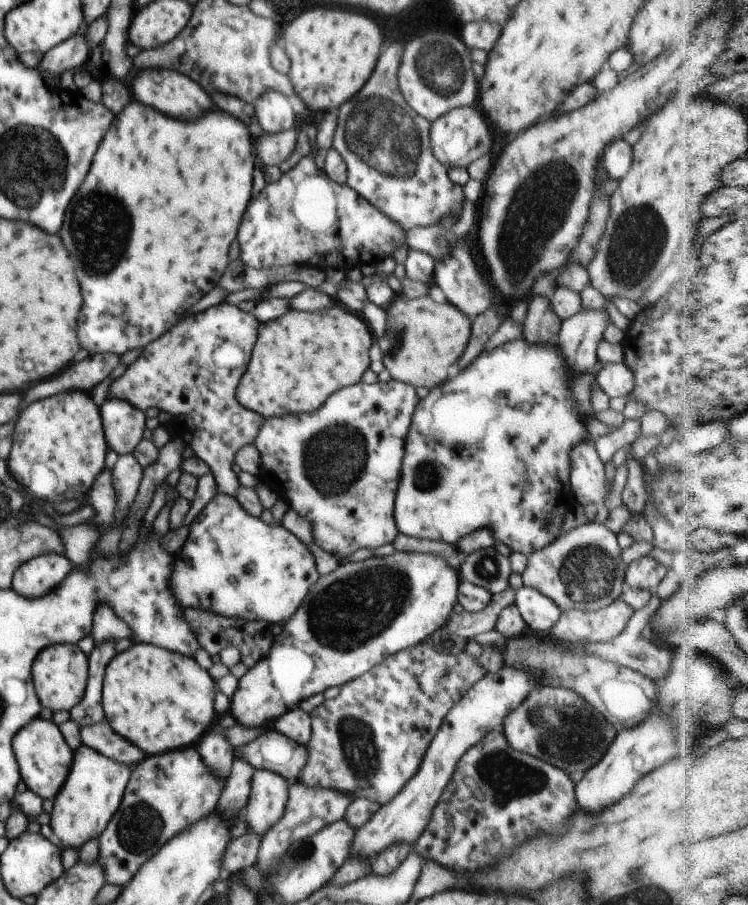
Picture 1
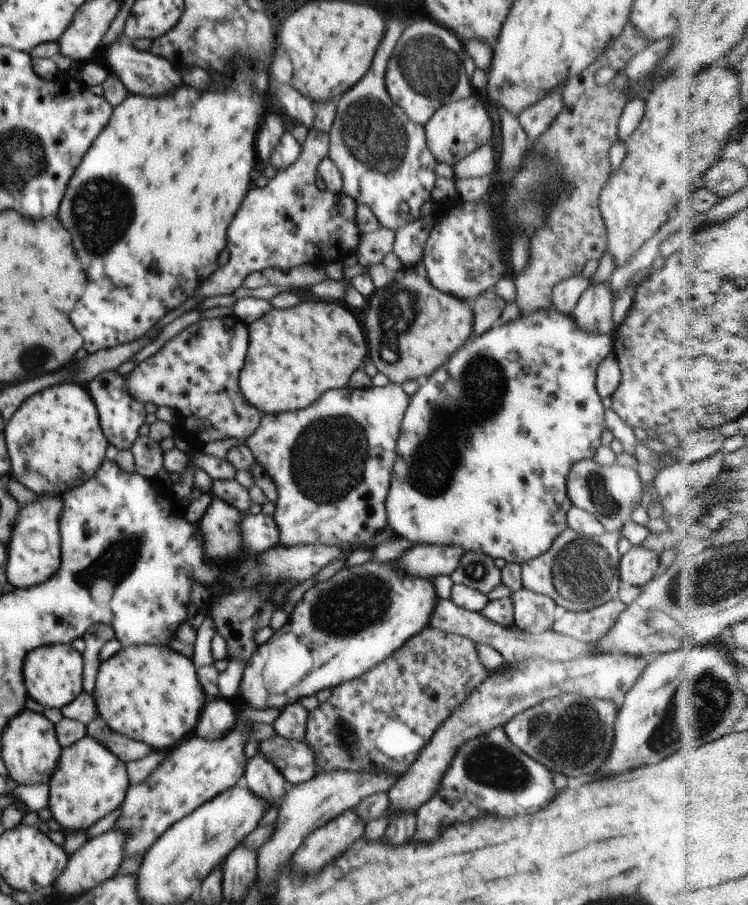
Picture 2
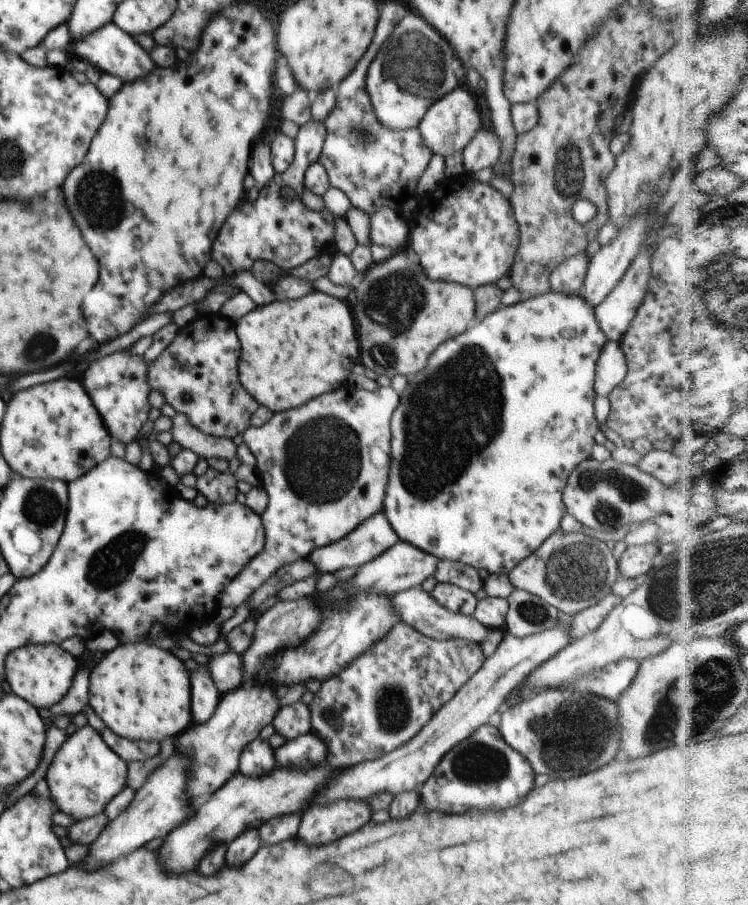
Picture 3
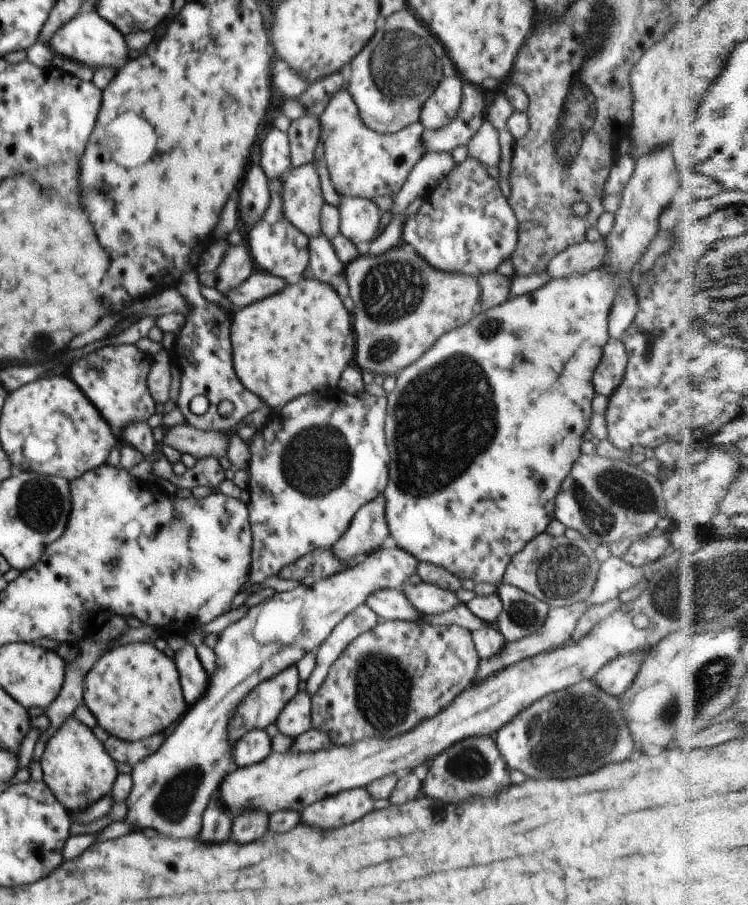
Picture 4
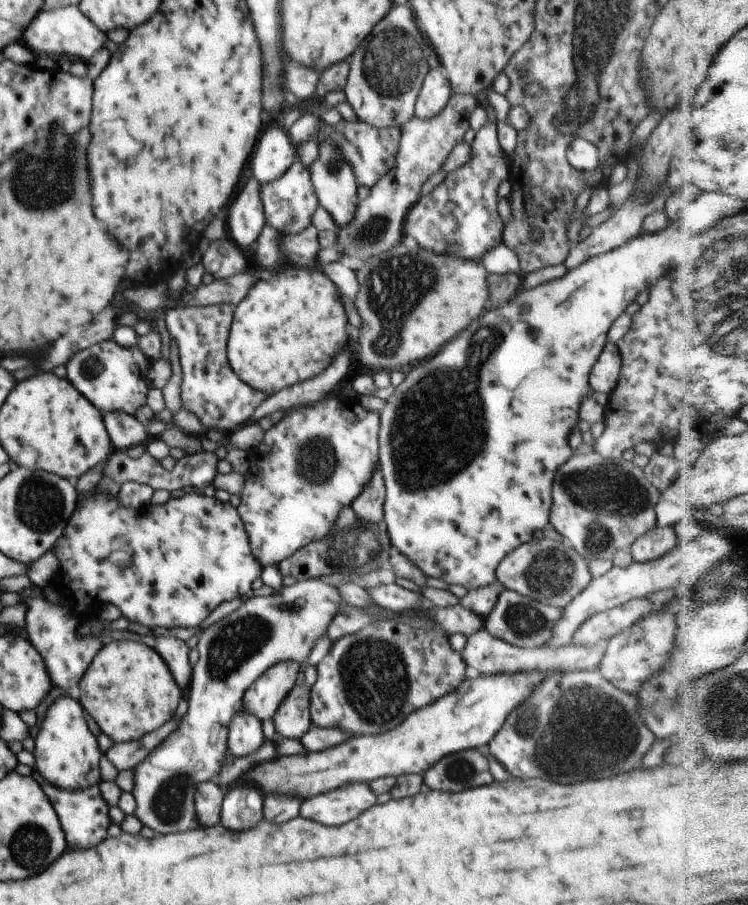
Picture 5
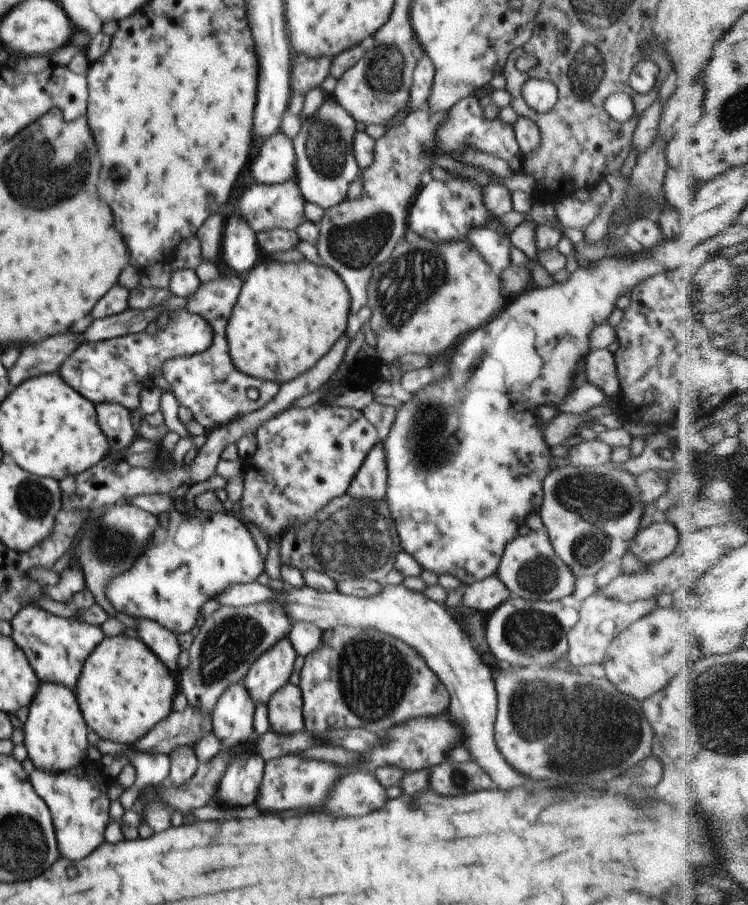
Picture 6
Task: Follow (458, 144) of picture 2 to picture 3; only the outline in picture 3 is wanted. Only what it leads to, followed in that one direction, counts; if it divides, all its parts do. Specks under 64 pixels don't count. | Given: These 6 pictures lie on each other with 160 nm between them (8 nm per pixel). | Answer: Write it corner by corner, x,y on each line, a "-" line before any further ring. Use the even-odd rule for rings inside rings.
458,87
434,102
418,127
423,136
423,141
433,154
445,158
456,154
456,152
463,152
467,144
481,130
481,126
480,111
476,107
476,99
468,91

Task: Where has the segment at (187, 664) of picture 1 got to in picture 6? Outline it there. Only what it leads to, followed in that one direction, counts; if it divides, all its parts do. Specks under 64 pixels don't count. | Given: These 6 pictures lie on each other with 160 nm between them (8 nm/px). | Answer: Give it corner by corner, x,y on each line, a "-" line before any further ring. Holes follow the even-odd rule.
132,632
113,638
103,636
100,639
98,646
84,662
74,692
82,717
99,739
132,746
143,738
154,724
171,714
173,699
178,694
176,678
172,676
172,672

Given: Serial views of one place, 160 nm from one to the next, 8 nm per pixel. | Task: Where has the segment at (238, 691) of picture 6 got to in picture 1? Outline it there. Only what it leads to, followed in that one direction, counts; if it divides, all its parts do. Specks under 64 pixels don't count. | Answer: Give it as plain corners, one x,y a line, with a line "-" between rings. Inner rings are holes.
255,769
244,812
252,834
263,837
272,828
272,824
282,818
288,802
289,785
290,782
275,772

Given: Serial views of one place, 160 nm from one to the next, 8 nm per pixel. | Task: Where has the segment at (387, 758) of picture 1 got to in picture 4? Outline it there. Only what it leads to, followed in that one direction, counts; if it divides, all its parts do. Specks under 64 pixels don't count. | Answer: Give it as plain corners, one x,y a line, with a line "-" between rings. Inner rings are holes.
381,620
372,630
357,636
343,653
337,658
337,661
331,666
327,680
322,683
316,694
311,696
311,721
314,729
324,731
330,737
331,743
336,746
351,745
361,741
363,738
394,738
400,736
404,732
410,732
418,722
436,716
436,712
440,712
440,708
446,708
464,688
468,688
477,678
477,670
479,667
478,651
476,650
472,632
468,629
456,625
426,625
411,623
408,621
386,621

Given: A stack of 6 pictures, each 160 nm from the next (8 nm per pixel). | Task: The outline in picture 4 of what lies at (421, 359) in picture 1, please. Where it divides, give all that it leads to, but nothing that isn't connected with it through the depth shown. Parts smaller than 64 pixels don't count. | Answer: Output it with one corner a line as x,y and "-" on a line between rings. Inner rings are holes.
391,248
379,256
366,252
345,265
350,298
354,300
355,358
353,364
375,374
397,376
407,366
416,362
443,334
466,324
480,310
481,288
477,278
463,274
444,274
434,270
410,248

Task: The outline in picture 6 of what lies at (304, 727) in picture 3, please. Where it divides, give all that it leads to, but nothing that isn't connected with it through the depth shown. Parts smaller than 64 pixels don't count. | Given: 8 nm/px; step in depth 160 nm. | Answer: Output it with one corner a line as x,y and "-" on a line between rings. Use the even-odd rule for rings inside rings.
287,683
268,700
268,721
270,729
279,734
302,732
302,694
299,686

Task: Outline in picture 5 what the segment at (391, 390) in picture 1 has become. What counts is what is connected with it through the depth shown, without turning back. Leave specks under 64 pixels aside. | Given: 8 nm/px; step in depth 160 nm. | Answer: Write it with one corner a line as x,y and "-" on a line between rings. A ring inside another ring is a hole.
332,394
314,405
296,408
267,430
258,446
249,450
250,467
237,511
248,533
252,554
262,568
277,566
312,541
330,538
341,510
360,496
379,462
380,415
364,408
358,399

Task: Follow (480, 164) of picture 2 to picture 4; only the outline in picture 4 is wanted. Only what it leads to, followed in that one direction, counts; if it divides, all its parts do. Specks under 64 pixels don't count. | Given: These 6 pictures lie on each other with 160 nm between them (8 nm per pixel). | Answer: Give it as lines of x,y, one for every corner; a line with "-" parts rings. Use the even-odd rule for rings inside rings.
484,121
478,132
467,144
467,156
481,162
483,165
497,166
501,155
498,131
490,121

